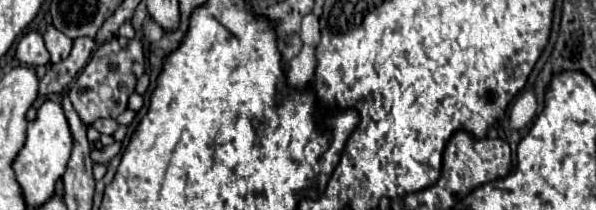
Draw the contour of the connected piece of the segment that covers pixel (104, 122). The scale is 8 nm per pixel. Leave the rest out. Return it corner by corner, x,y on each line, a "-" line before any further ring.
99,119
93,123
93,127
99,131
99,133
105,133
105,135
113,135
119,127
119,123
115,119

